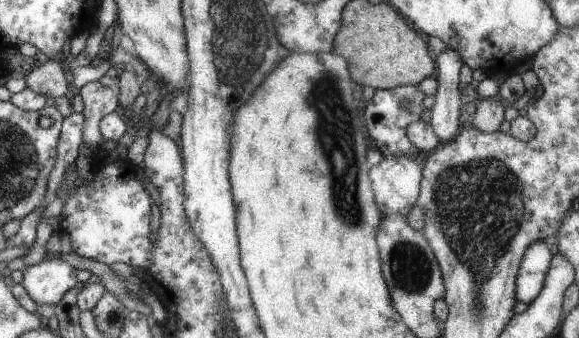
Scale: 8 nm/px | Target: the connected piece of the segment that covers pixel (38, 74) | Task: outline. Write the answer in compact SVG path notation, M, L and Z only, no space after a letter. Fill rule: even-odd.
M48 59L41 67L33 68L24 82L35 94L57 100L67 93L70 78L62 59Z

